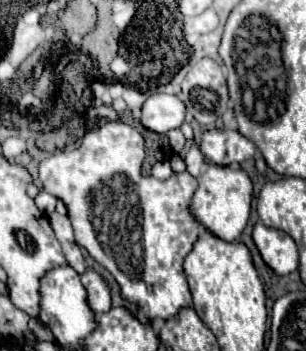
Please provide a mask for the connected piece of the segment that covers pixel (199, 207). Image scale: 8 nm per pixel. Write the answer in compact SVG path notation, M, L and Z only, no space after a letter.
M210 164L208 170L198 178L198 190L194 192L194 200L192 200L194 216L206 226L206 230L216 234L218 238L226 242L234 242L242 234L248 222L252 192L254 192L252 182L242 168Z

